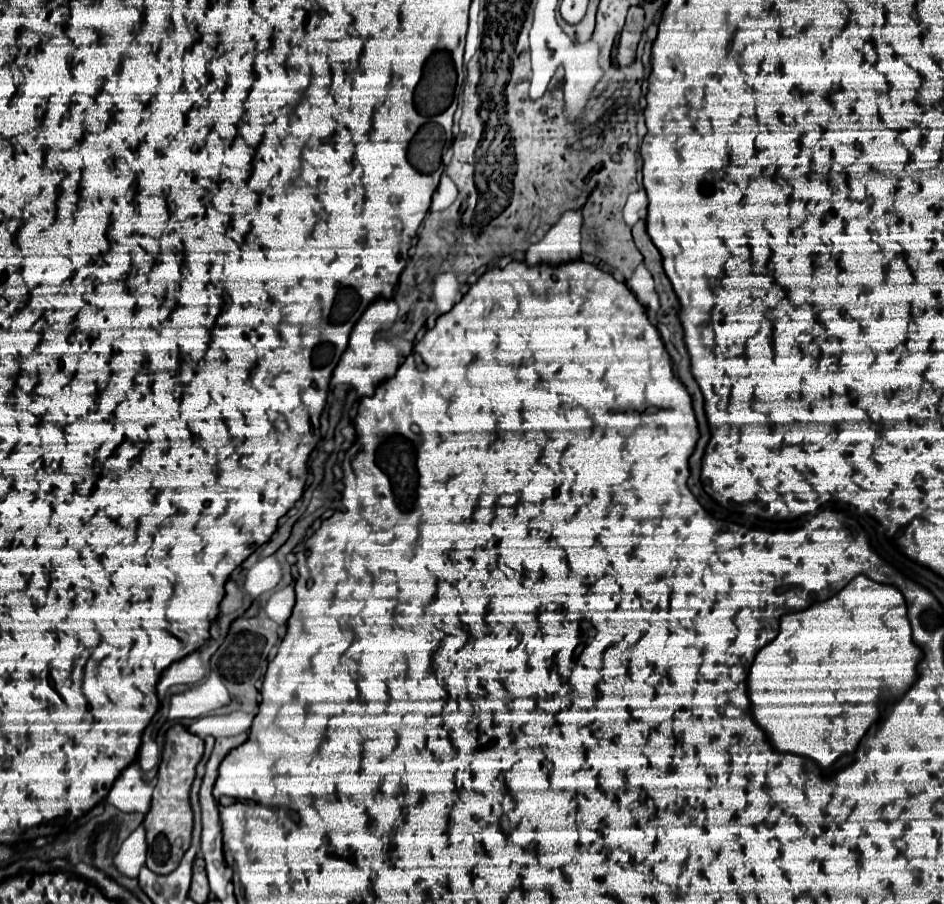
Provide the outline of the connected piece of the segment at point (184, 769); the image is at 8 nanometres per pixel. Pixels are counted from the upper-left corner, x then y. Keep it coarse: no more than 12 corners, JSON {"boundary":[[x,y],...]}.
{"boundary":[[166,733],[146,867],[166,875],[192,843],[190,787],[204,741]]}

